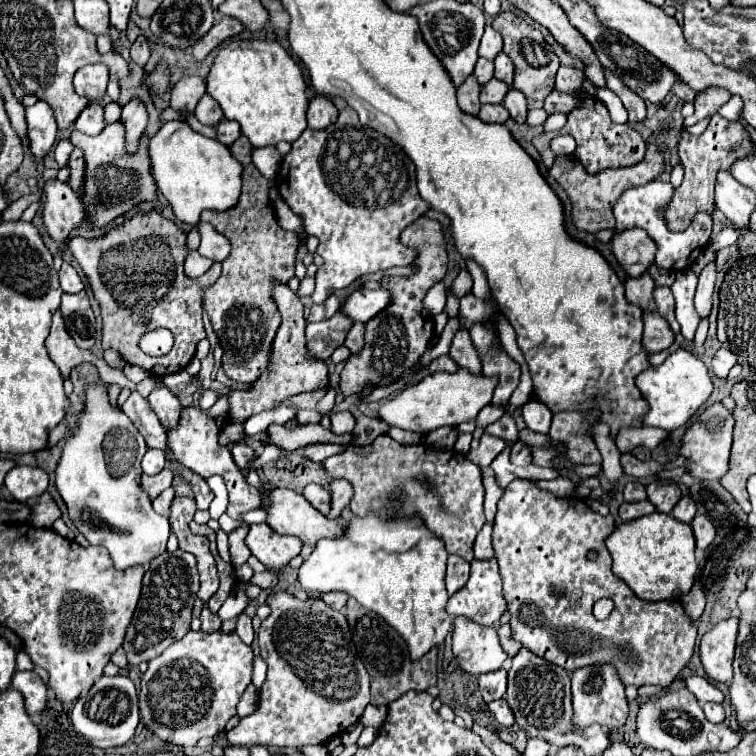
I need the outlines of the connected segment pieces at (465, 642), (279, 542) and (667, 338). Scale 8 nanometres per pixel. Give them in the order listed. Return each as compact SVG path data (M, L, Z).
M469 618L453 620L453 654L459 666L473 676L495 672L507 660L495 626L479 626Z
M267 524L249 526L245 544L251 554L269 570L279 570L287 566L289 560L295 558L303 546L295 536L281 536L273 532Z
M645 312L643 314L643 348L647 352L661 352L673 344L673 332L657 312Z

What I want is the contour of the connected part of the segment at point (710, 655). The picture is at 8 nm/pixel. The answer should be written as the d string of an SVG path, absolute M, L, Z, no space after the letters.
M737 618L721 620L715 624L699 642L699 658L713 682L731 682L733 670L733 652L735 652L735 638L737 638Z

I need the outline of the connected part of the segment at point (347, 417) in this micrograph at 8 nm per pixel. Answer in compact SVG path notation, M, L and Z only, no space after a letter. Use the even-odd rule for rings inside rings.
M349 412L331 414L331 432L335 434L351 434L355 428L355 418Z

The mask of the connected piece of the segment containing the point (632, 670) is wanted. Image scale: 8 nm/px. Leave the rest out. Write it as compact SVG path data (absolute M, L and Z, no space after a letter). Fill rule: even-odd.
M513 480L507 486L493 522L493 550L501 568L513 638L533 654L569 672L583 666L611 662L625 686L657 684L667 688L693 656L697 624L687 618L679 600L645 602L611 572L611 556L605 548L605 538L613 528L615 520L611 514L601 516L579 498L555 498L551 492L537 488L529 480ZM591 550L597 552L595 560L587 558ZM599 598L611 598L615 602L613 612L605 620L593 616L593 604Z

